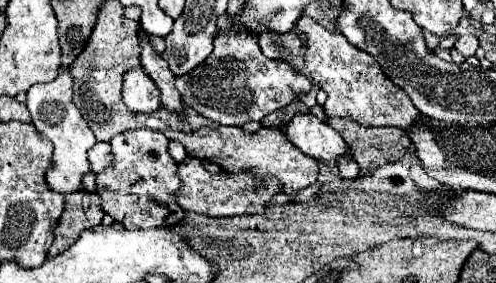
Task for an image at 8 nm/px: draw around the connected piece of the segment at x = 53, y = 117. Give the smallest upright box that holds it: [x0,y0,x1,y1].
[26,72,97,196]

